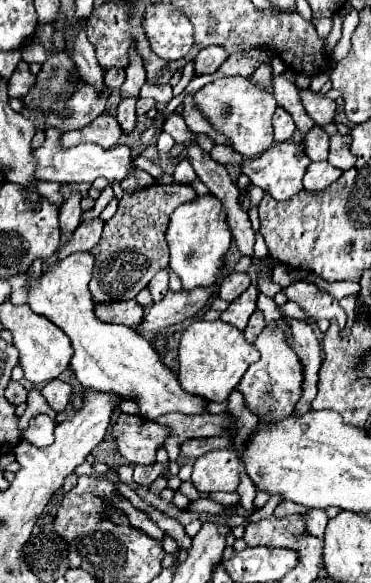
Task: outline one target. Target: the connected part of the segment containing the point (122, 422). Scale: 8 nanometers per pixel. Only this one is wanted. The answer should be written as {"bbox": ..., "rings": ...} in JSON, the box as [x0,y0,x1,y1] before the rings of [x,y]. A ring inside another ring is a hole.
{"bbox":[112,413,168,465],"rings":[[[122,413],[112,427],[112,435],[116,437],[120,453],[132,465],[150,465],[156,463],[156,449],[164,445],[168,429],[154,421],[144,421],[144,417]]]}

